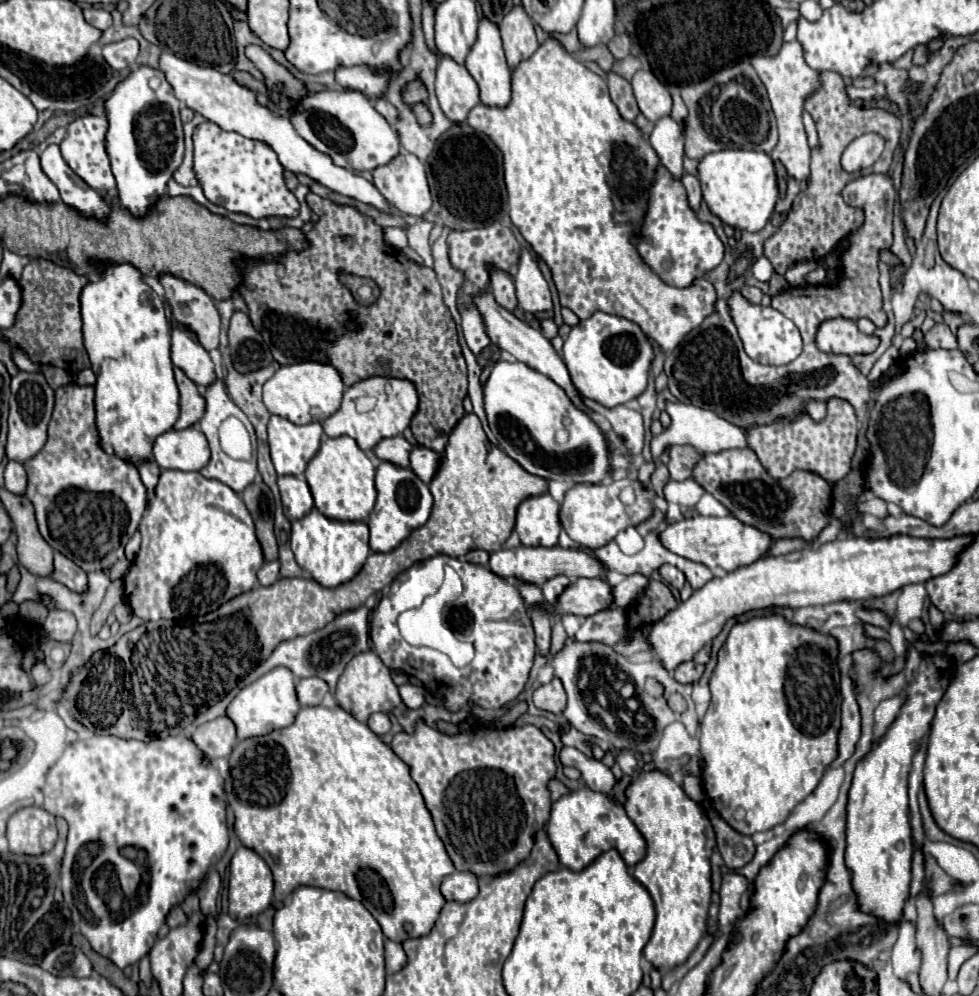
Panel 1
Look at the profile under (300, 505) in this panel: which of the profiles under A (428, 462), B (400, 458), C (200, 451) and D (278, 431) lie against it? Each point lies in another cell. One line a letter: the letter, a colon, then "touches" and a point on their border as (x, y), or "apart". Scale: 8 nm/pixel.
A: apart
B: apart
C: apart
D: touches (291, 475)

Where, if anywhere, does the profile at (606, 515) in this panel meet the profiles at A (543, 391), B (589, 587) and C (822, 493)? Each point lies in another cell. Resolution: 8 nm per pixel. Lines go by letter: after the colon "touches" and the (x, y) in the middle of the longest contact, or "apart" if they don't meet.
A: touches (592, 483)
B: apart
C: apart

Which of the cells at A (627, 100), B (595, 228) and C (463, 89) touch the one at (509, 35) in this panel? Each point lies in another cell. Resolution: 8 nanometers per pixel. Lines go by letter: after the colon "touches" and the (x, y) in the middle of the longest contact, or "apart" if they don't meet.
A: apart
B: touches (527, 58)
C: apart

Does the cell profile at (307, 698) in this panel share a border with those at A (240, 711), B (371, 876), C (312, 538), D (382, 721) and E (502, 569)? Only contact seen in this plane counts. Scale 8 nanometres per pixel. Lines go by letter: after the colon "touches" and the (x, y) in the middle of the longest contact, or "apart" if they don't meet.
A: touches (296, 694)
B: touches (312, 705)
C: apart
D: apart
E: apart

